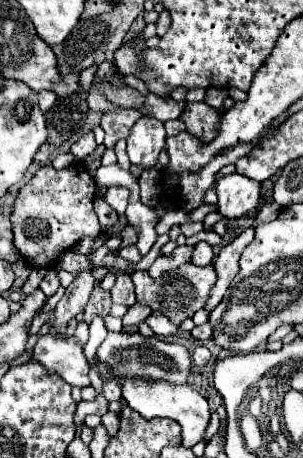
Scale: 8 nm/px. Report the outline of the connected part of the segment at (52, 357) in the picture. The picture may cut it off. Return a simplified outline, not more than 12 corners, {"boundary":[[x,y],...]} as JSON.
{"boundary":[[87,322],[73,336],[39,336],[33,348],[47,372],[71,386],[89,384]]}

